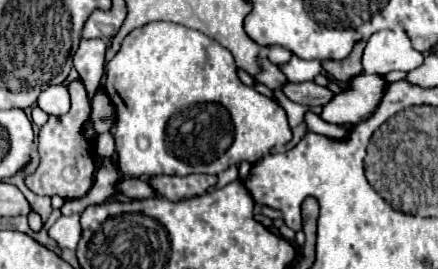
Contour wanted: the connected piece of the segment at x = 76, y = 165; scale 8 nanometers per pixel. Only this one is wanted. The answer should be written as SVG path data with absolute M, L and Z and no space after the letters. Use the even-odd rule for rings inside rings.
M72 82L68 86L72 106L70 112L64 116L50 116L50 120L40 128L38 134L38 152L40 152L40 166L32 176L26 176L26 184L32 192L40 196L62 196L66 200L82 198L94 180L94 160L92 160L92 146L82 138L80 128L90 114L90 102L86 100L86 90L82 82Z

